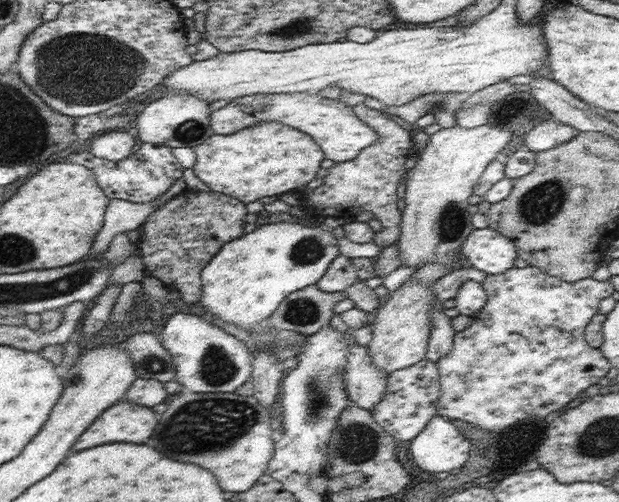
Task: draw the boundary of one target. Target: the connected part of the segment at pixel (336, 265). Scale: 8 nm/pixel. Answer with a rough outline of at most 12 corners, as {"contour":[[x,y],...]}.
{"contour":[[350,258],[332,260],[316,284],[326,293],[346,291],[358,277]]}

